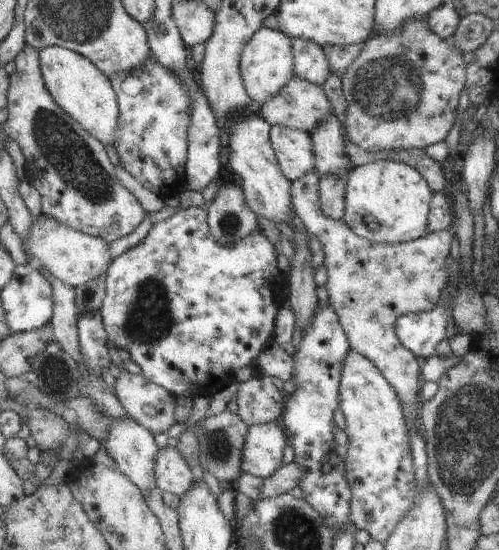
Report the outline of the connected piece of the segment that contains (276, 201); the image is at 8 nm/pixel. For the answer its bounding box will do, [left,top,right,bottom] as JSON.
[228,115,298,227]

